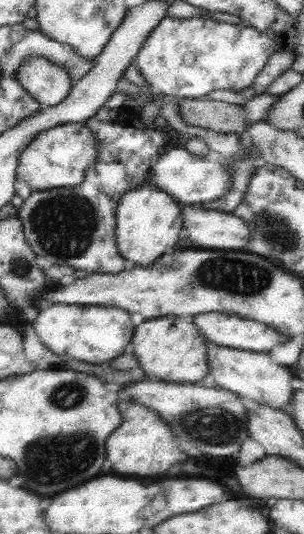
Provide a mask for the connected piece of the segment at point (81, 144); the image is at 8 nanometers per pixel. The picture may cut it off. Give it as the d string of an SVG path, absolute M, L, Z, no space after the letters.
M64 123L54 129L48 129L44 133L38 133L30 145L20 153L18 167L16 167L16 181L24 181L30 185L32 193L38 193L44 189L58 189L64 187L78 187L84 181L84 175L90 167L94 167L98 161L98 141L94 133L90 133L84 123Z

